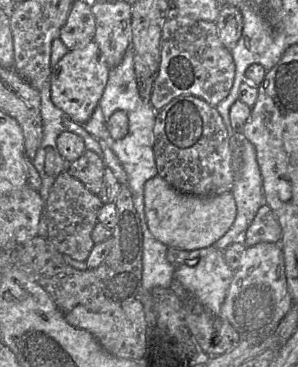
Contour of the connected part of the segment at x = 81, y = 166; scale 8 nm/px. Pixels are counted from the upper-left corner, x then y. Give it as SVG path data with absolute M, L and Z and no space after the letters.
M86 149L78 159L68 164L67 171L97 195L103 185L105 167L103 160L94 151Z

